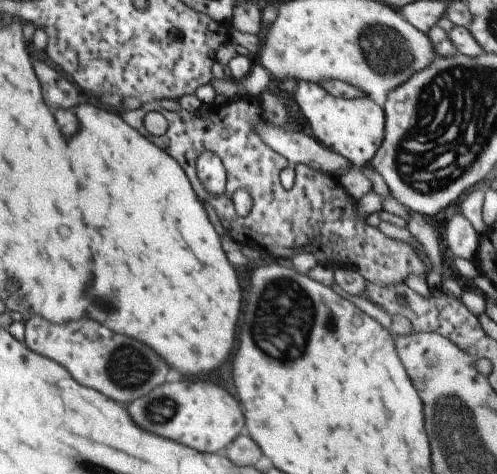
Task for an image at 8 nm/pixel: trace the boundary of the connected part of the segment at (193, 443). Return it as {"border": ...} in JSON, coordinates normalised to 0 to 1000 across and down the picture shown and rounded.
{"border":[[[378,802],[334,806],[318,814],[302,831],[270,844],[258,857],[262,882],[274,899],[294,911],[330,920],[338,928],[362,932],[382,941],[398,954],[445,956],[483,916],[491,899],[491,873],[483,852],[443,814],[410,802],[382,802],[398,806],[398,819],[378,819]]]}

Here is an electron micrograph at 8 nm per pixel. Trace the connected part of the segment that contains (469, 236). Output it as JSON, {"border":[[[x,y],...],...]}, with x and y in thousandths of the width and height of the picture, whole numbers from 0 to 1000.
{"border":[[[926,443],[903,460],[897,477],[897,515],[901,532],[926,544],[952,546],[958,538],[964,498],[950,468]]]}

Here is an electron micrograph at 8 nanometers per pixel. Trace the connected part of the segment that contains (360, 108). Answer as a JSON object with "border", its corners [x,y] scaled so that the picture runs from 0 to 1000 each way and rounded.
{"border":[[[594,169],[596,192],[590,211],[618,249],[626,278],[656,312],[686,325],[710,352],[742,350],[761,321],[775,285],[775,241],[771,226],[761,224],[742,203],[694,209],[676,205],[652,190],[640,175],[624,169]]]}

